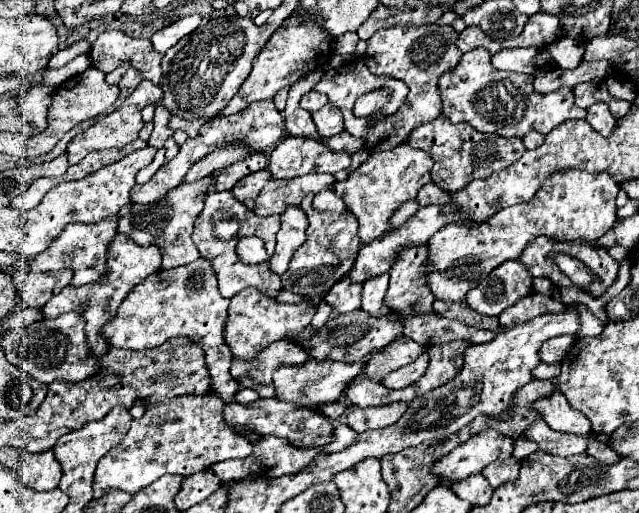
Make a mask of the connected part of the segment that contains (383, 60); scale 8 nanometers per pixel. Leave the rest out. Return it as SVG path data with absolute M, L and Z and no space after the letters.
M436 23L420 27L392 25L386 29L378 29L368 39L368 49L362 55L362 59L370 69L370 73L400 79L410 89L408 97L404 99L396 115L368 125L368 133L364 135L364 149L368 149L368 153L376 153L376 149L394 149L396 145L406 143L408 133L412 133L416 125L424 125L440 115L442 101L438 91L438 79L448 69L452 69L462 57L462 51L456 47L456 39L458 33L452 29L452 25L436 25Z

